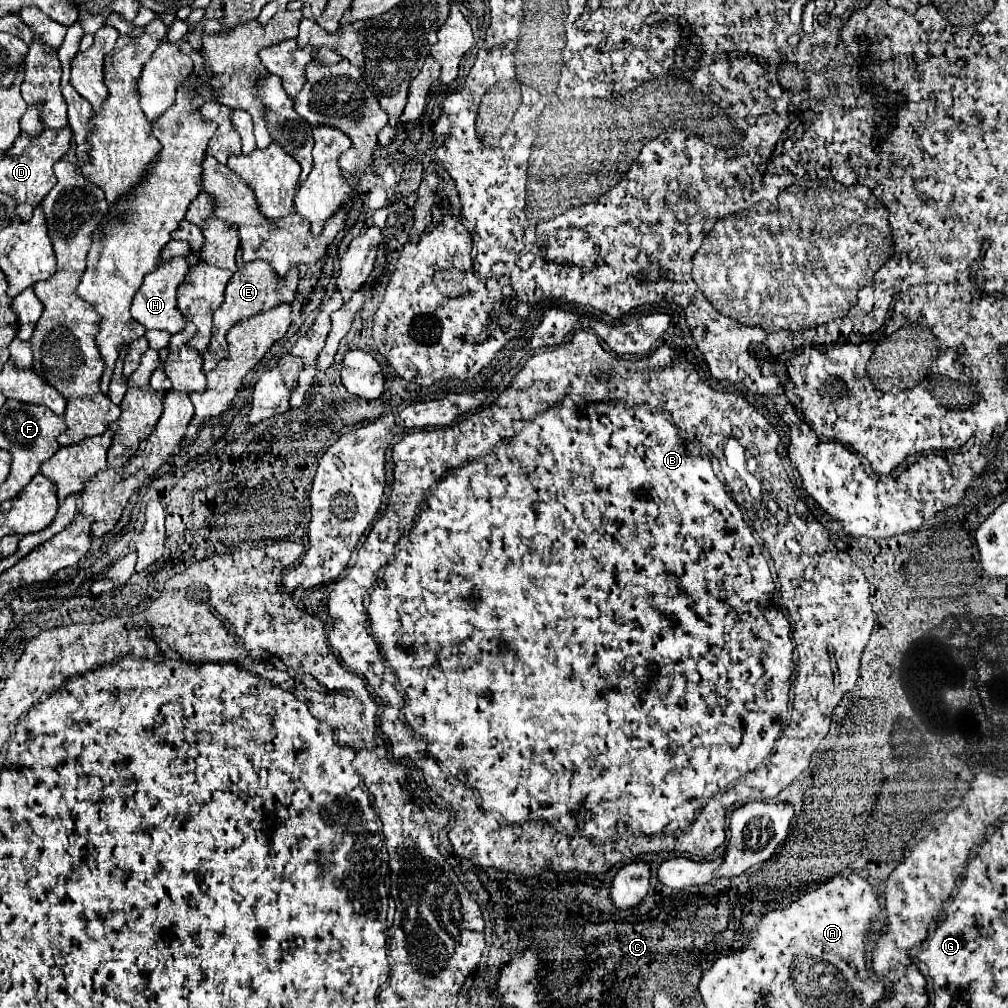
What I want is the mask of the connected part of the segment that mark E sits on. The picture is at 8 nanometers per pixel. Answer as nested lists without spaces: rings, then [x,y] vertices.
[[[238,247],[236,253],[236,265],[238,271],[230,277],[228,287],[226,287],[226,299],[224,303],[214,311],[214,323],[212,323],[212,337],[210,337],[210,345],[208,349],[204,349],[202,359],[204,359],[204,373],[212,371],[216,367],[216,363],[228,355],[228,343],[226,343],[226,333],[228,329],[248,317],[258,315],[264,309],[272,309],[280,303],[292,303],[294,301],[294,293],[296,293],[296,283],[298,283],[298,267],[290,269],[290,273],[286,273],[286,277],[278,277],[278,273],[274,273],[274,269],[270,269],[270,265],[266,265],[266,261],[252,261],[246,263],[242,261],[242,251]]]

